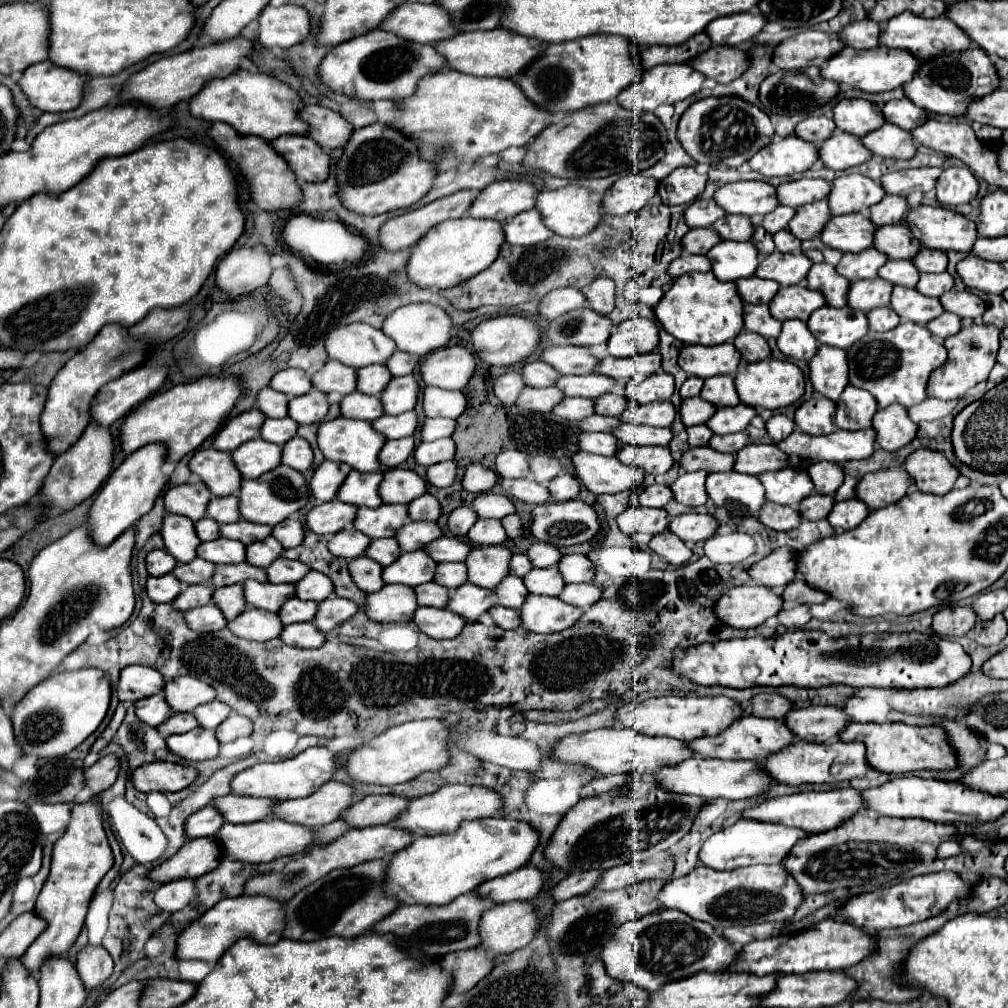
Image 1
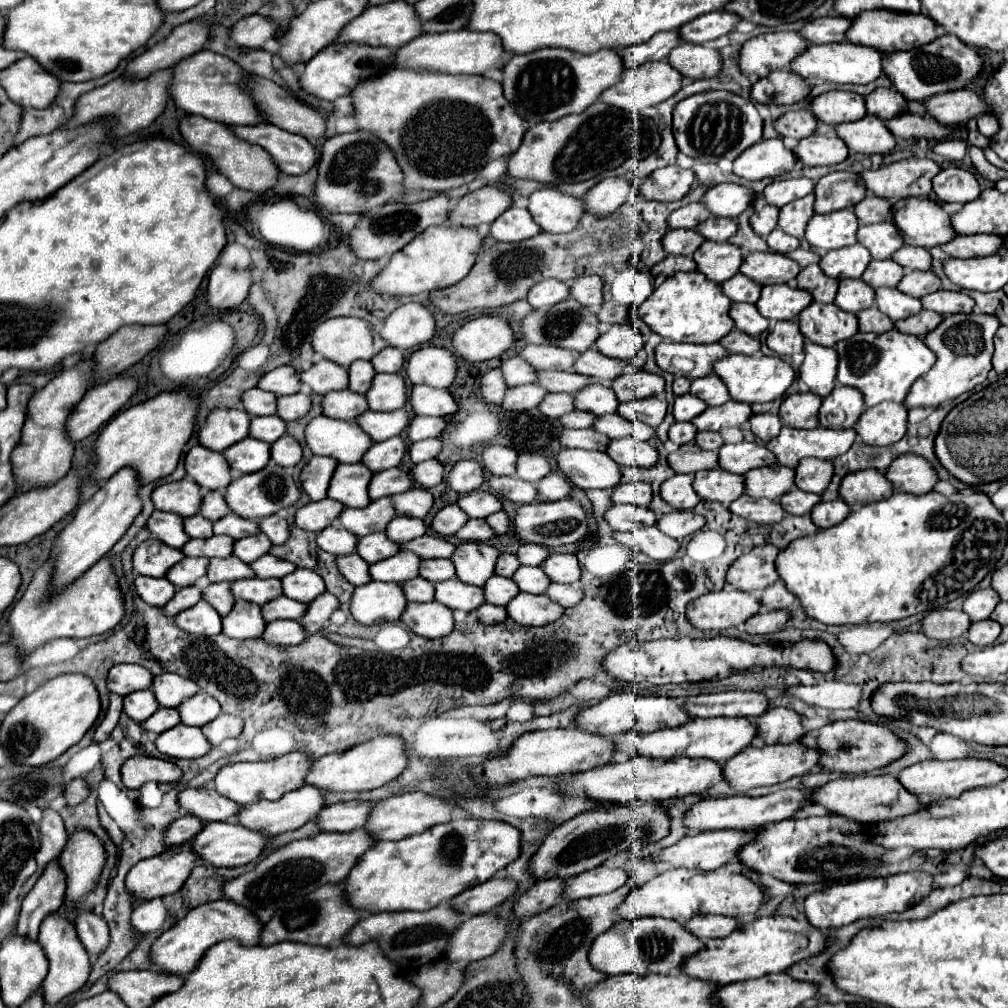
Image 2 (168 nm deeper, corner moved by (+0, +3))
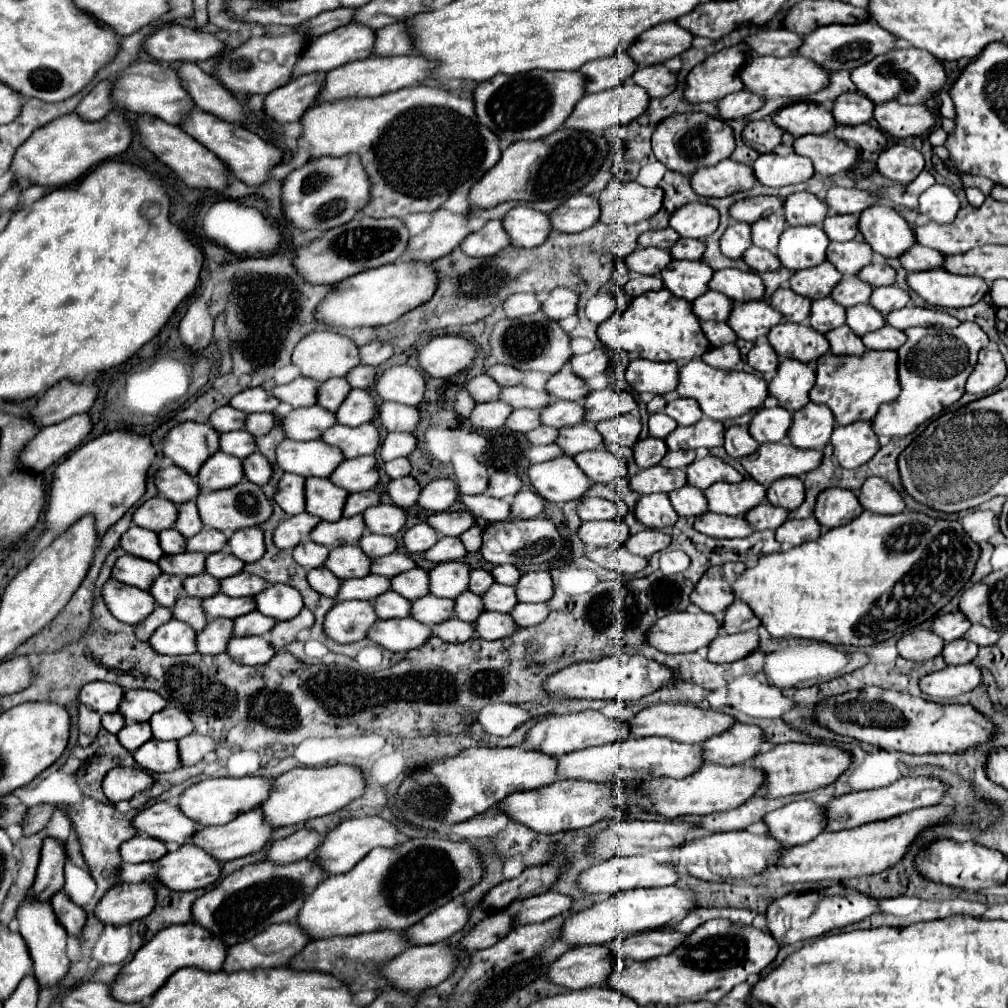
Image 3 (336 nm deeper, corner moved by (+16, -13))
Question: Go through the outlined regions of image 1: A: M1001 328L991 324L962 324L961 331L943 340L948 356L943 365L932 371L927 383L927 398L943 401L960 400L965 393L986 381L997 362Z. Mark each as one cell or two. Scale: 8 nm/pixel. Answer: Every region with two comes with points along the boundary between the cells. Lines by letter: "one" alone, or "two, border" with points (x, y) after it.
A: one

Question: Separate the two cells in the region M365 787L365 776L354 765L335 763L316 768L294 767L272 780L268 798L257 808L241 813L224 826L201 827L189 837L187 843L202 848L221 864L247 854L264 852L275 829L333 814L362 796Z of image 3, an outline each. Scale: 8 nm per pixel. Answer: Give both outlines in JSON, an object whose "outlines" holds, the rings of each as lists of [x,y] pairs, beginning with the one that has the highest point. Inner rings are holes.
{"outlines":[[[[335,763],[316,768],[294,767],[272,780],[268,798],[257,808],[262,811],[264,821],[278,829],[333,814],[362,796],[365,787],[365,776],[354,765]]],[[[253,808],[249,812],[243,812],[236,816],[234,820],[224,824],[224,826],[209,826],[201,827],[194,835],[189,837],[187,843],[192,843],[197,848],[202,848],[204,852],[207,852],[212,856],[213,860],[220,862],[228,862],[229,860],[235,860],[236,858],[242,858],[247,854],[255,854],[258,852],[264,852],[266,846],[269,844],[269,838],[275,831],[275,828],[269,826],[263,819],[262,811],[259,808]]]]}

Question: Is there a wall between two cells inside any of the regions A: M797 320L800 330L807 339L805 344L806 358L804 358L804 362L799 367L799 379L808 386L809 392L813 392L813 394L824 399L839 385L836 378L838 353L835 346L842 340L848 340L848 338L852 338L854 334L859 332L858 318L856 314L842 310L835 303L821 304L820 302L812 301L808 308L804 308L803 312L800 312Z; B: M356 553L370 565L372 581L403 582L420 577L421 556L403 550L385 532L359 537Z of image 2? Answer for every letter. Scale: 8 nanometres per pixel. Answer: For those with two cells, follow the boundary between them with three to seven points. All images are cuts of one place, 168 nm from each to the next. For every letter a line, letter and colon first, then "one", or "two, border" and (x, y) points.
A: two, border (807, 341), (811, 340), (821, 345), (834, 347)
B: two, border (401, 549), (393, 555), (375, 561), (370, 565)

